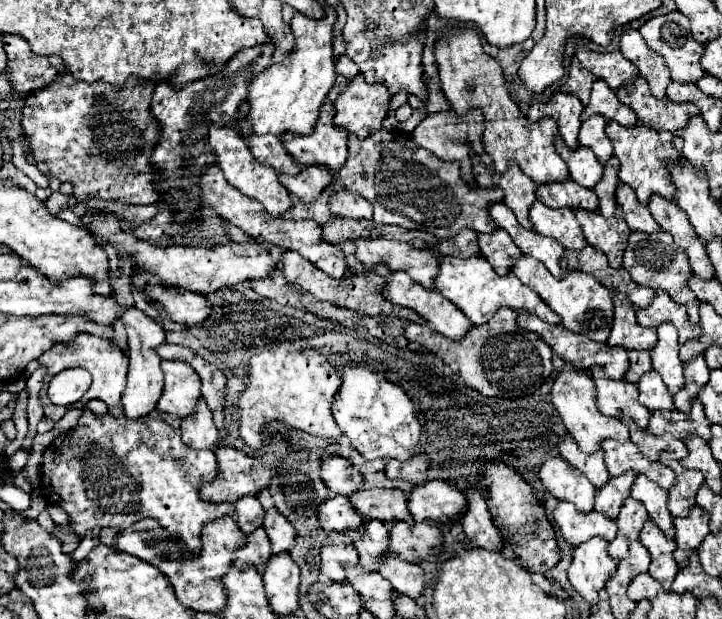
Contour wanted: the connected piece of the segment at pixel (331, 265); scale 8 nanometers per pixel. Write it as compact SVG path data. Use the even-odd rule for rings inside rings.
M208 167L204 169L202 177L202 203L210 205L220 217L224 217L228 223L244 229L250 237L262 239L266 243L274 243L286 251L298 251L302 257L306 257L310 263L314 263L318 269L322 269L326 275L334 279L348 279L352 277L350 267L344 259L344 253L340 247L324 241L322 237L322 227L316 221L286 221L286 219L274 219L256 199L246 197L240 193L236 187L232 187L226 179L224 173L218 167Z

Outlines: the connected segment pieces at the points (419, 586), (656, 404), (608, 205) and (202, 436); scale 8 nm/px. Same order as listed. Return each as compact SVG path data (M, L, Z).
M396 555L384 557L384 561L380 563L380 575L384 575L398 593L408 595L410 599L418 599L424 593L426 587L424 569L414 563L400 561Z
M650 371L650 373L646 373L646 375L640 377L638 391L640 391L638 401L642 405L646 405L650 411L658 411L658 409L674 411L672 395L668 393L668 389L664 389L664 383L658 377L656 371Z
M612 157L608 161L608 165L604 165L604 177L600 181L600 185L596 185L596 195L600 199L600 213L604 217L614 217L614 211L616 211L616 187L618 187L618 159Z
M200 399L196 405L196 413L192 417L182 419L180 425L182 441L192 449L212 449L218 443L218 429L214 427L212 413L208 405Z

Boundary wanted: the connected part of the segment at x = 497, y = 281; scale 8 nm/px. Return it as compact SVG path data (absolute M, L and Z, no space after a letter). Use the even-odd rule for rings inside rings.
M440 257L440 275L436 277L436 289L446 299L450 299L460 311L464 311L464 315L474 325L488 323L500 307L510 307L514 311L528 311L532 315L538 315L542 321L546 321L550 325L560 325L560 317L556 317L556 313L552 313L552 309L548 309L544 305L544 301L540 301L540 297L532 289L522 285L514 273L500 277L488 265L488 261L484 257L470 257L470 259Z

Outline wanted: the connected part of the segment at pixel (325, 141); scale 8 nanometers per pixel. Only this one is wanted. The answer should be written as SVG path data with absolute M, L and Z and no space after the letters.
M324 103L320 109L318 123L314 127L312 135L292 135L284 133L284 149L298 165L322 165L330 171L336 171L344 165L348 157L346 141L348 131L336 129L334 123L334 107L330 103Z

